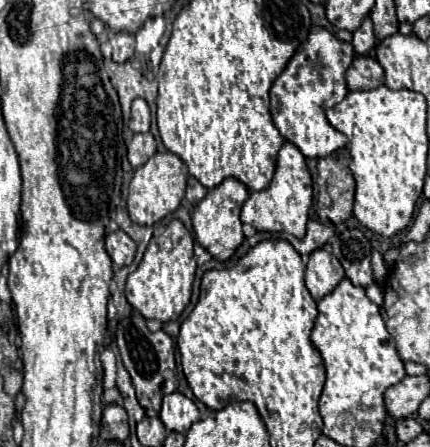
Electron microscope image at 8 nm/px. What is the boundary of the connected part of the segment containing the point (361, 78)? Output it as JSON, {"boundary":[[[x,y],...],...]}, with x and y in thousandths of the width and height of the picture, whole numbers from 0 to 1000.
{"boundary":[[[826,125],[816,148],[807,152],[802,183],[816,206],[867,201],[891,188],[891,152],[881,148],[877,134],[858,125]]]}

